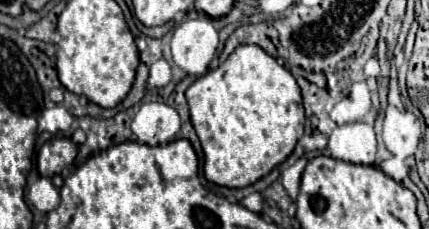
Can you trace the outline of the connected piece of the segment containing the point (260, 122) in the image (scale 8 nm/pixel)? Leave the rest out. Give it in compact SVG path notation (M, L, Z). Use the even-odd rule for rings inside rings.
M240 44L218 70L200 76L186 90L186 100L204 150L204 176L218 186L244 188L254 184L292 154L304 133L300 86L284 66L256 44Z

